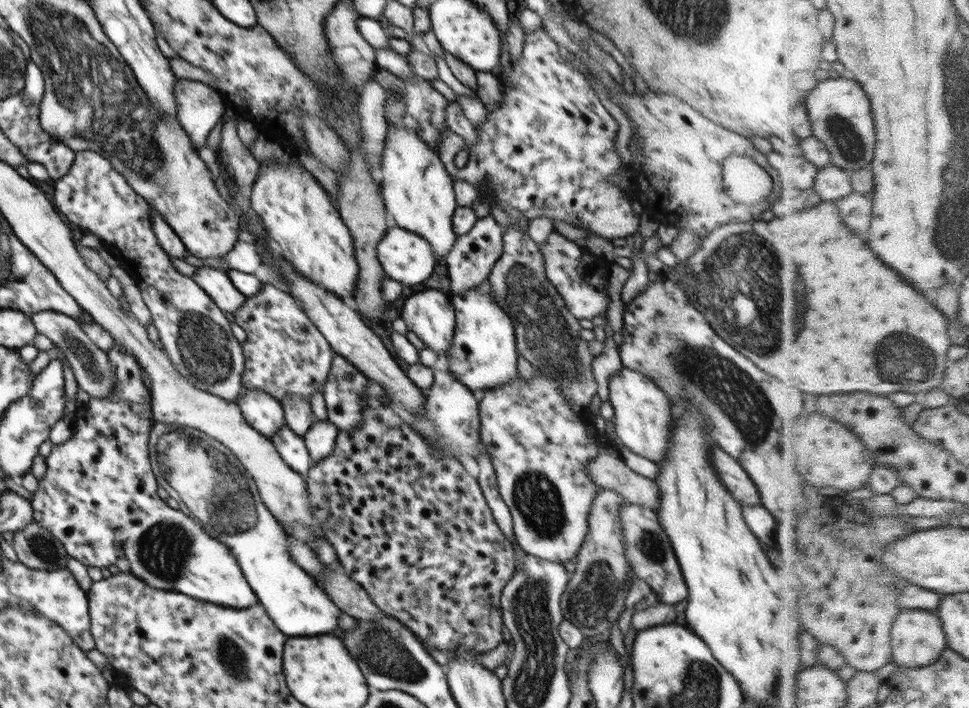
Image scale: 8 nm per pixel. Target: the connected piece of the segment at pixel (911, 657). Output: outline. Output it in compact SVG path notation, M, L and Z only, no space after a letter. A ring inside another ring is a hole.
M905 608L898 616L893 628L894 657L898 666L928 667L936 665L949 647L949 634L945 629L945 620L939 613L924 608Z

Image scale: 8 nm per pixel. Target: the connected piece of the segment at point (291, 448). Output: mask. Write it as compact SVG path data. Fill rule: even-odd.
M282 425L282 428L279 428L270 439L282 460L294 469L294 472L305 476L313 460L308 453L304 439L288 425Z

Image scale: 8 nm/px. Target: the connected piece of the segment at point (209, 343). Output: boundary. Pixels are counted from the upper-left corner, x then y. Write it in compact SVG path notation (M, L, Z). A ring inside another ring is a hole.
M79 150L75 154L72 167L64 177L54 180L53 205L59 214L76 224L86 233L96 235L102 245L117 254L116 262L124 272L136 281L142 298L152 314L152 321L158 330L160 344L177 370L186 380L224 400L235 401L244 390L242 375L245 371L245 356L241 342L235 339L230 322L224 313L210 300L210 296L198 286L192 277L182 275L170 261L170 256L159 246L150 222L150 209L142 196L136 194L126 183L122 174L116 172L113 164L101 153Z

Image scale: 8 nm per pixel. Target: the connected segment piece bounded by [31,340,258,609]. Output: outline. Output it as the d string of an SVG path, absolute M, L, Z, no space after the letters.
M114 340L113 347L107 350L107 359L109 360L111 371L115 376L115 385L109 397L91 397L89 402L79 408L74 420L73 435L64 443L53 445L50 456L45 459L47 462L47 470L44 477L39 481L38 489L31 498L31 503L34 509L34 521L42 528L45 528L50 534L62 542L64 550L72 558L76 558L87 566L95 566L96 568L104 568L108 566L116 566L121 572L132 574L141 578L146 584L158 590L170 592L182 592L186 596L198 598L198 600L206 600L212 604L226 605L235 609L248 608L250 605L258 603L257 596L254 594L252 587L245 579L243 570L240 567L238 559L235 557L230 547L216 540L212 535L208 534L199 524L194 522L194 519L182 513L180 509L172 509L164 499L160 499L156 490L158 490L158 482L148 457L148 443L150 438L150 429L153 425L151 418L151 392L144 385L142 380L142 368L132 352L127 351L127 348Z

